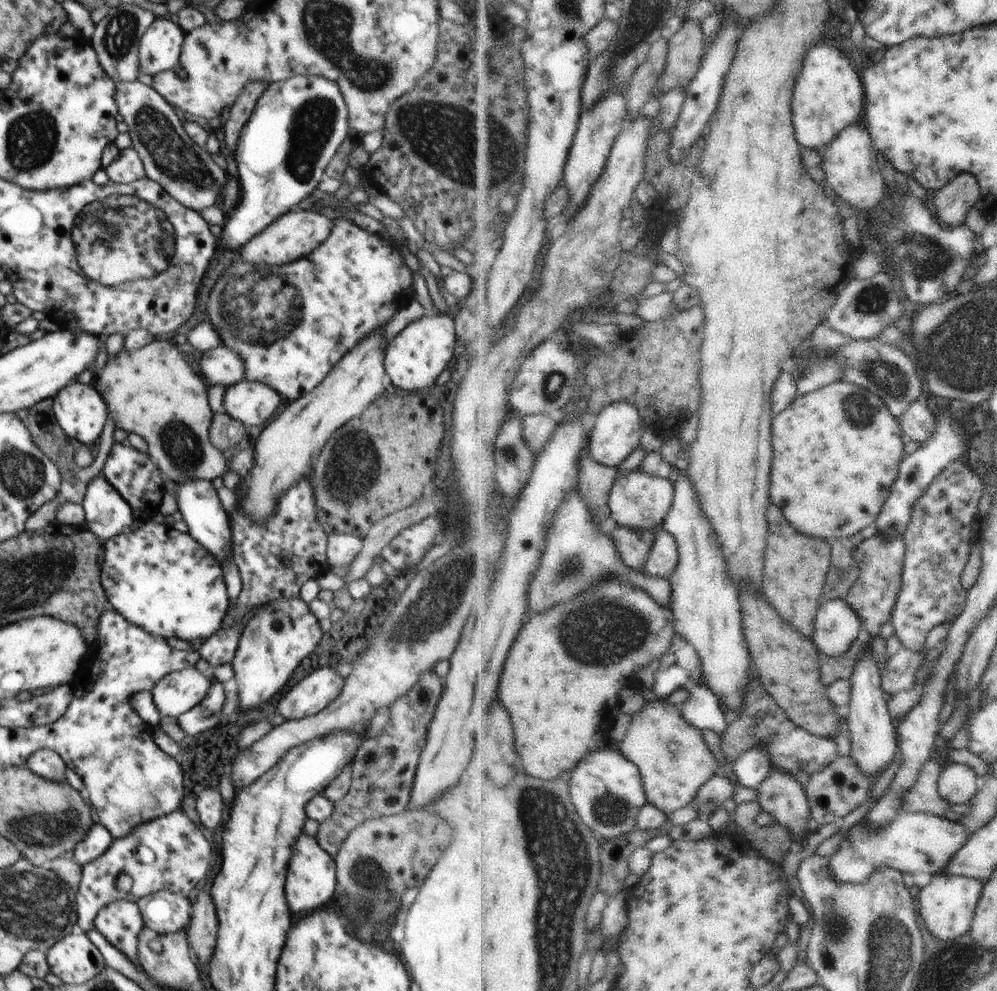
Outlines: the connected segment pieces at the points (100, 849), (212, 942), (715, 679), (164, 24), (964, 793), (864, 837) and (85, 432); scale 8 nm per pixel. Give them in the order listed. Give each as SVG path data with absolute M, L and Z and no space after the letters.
M96 821L94 826L90 828L90 832L86 834L86 838L76 844L74 850L76 864L83 867L98 860L110 848L113 839L108 829Z
M200 890L192 905L191 916L187 941L194 959L206 964L206 960L210 960L214 954L219 930L216 905L208 892Z
M688 475L682 476L675 488L675 503L664 528L679 540L680 564L670 578L676 630L698 651L707 684L726 703L734 720L745 711L748 688L754 682L750 672L750 659L754 657L744 632L740 590L730 576L728 560L718 542L718 532L704 512L694 482Z
M156 17L139 42L140 72L153 77L175 70L180 64L185 34L177 22Z
M950 763L939 778L939 793L949 805L969 804L976 796L981 778L971 766Z
M913 811L900 814L890 826L882 830L870 830L866 820L854 825L839 851L832 857L832 872L840 884L864 883L874 872L884 866L892 866L902 872L926 872L932 877L942 875L948 862L970 840L966 826L940 815Z
M72 381L68 386L64 386L53 398L53 411L55 420L66 436L76 438L83 445L92 445L101 437L106 420L108 420L109 408L102 395L90 384L83 384Z

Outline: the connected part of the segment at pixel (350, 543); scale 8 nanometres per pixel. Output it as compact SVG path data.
M332 534L328 537L327 559L330 568L348 566L363 550L363 537L356 534Z

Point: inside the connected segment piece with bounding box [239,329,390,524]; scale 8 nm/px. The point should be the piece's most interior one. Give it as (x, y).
(283, 453)

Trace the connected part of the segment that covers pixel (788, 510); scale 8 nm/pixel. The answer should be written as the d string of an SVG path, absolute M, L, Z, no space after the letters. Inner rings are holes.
M840 381L799 395L796 402L775 417L775 460L772 470L772 500L804 533L828 538L852 538L880 518L892 488L908 457L903 424L892 409L869 388L850 381Z

